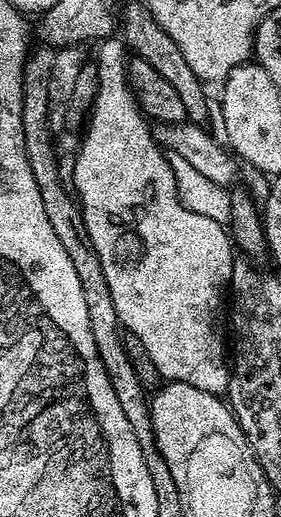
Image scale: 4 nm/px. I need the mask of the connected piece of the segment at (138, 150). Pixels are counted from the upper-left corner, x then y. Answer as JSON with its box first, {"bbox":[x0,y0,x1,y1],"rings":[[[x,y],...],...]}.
{"bbox":[70,38,234,394],"rings":[[[108,38],[99,45],[100,56],[98,63],[100,66],[100,88],[91,103],[91,109],[86,116],[86,127],[83,129],[84,137],[80,140],[80,149],[74,152],[76,161],[70,181],[74,189],[75,199],[80,205],[80,212],[84,215],[88,241],[94,246],[94,250],[100,259],[102,274],[106,276],[106,286],[110,288],[110,298],[114,300],[114,310],[118,314],[121,325],[131,335],[146,346],[146,350],[153,360],[154,366],[158,366],[158,374],[168,382],[177,384],[189,384],[198,390],[215,392],[217,394],[227,393],[228,374],[230,371],[230,360],[226,355],[226,336],[220,333],[220,307],[226,304],[226,289],[232,283],[232,265],[234,263],[234,245],[226,231],[225,225],[214,222],[214,218],[205,218],[202,214],[194,214],[194,210],[186,210],[180,205],[180,200],[176,196],[176,183],[172,168],[168,165],[167,155],[162,151],[156,142],[155,135],[150,131],[149,121],[142,111],[135,92],[128,87],[128,70],[126,67],[126,45],[123,39]]]}

